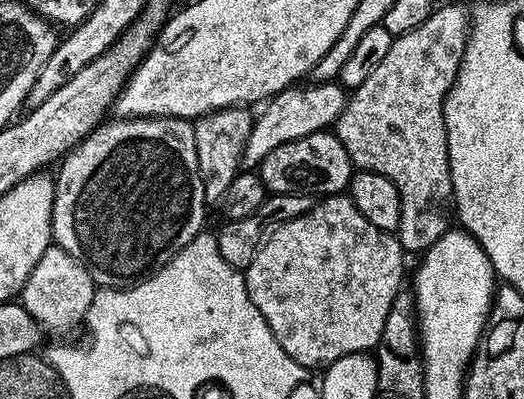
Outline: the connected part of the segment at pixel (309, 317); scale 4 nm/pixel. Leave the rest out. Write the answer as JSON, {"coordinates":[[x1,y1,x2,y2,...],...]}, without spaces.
{"coordinates":[[324,196,321,201,313,203,306,214,268,233,254,254,254,262,244,272,250,302,266,318,278,346,306,370,323,370,338,358,346,358,346,354,371,353,375,349,382,338,382,326,386,326,386,314,390,314,394,298,402,290,406,259,395,235,378,230,374,222,366,222,351,196]]}

